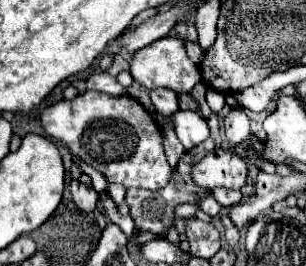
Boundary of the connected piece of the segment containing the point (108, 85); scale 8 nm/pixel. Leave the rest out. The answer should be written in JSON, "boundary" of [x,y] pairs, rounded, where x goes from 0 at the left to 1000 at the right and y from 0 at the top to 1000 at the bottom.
{"boundary":[[[350,271],[291,286],[284,293],[284,338],[337,346],[337,353],[356,353],[356,361],[402,361],[402,353],[415,353],[415,338],[382,308],[382,293],[350,278]]]}

